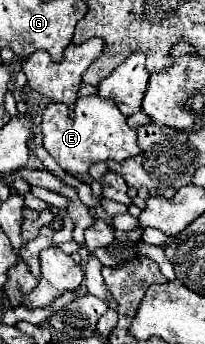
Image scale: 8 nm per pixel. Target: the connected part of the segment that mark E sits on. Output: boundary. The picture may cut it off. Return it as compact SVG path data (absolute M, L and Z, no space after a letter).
M99 96L79 98L77 112L71 116L67 106L53 102L43 112L43 146L57 160L57 164L71 176L85 176L95 162L123 162L139 154L137 130L127 126L127 118L119 112L117 104Z

